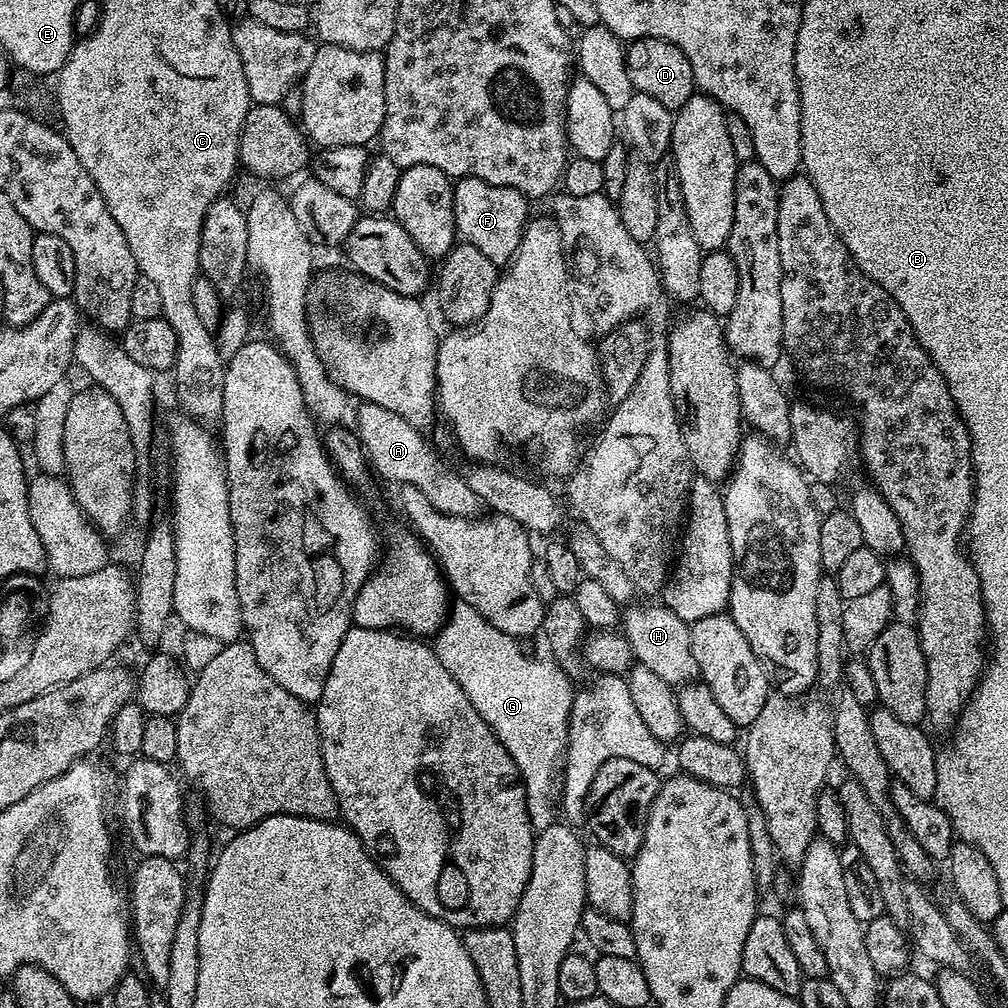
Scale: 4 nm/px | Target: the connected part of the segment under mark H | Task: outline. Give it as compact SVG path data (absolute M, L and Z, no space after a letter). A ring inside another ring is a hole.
M632 602L622 612L622 635L628 640L635 656L635 663L646 666L646 670L654 670L658 678L662 678L667 684L673 686L683 685L685 682L692 682L699 677L698 662L694 660L692 649L692 629L689 621L678 618L669 608L657 606L651 608L648 604L636 604Z

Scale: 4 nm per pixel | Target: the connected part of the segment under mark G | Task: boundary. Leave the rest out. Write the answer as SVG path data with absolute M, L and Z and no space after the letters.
M463 602L451 605L446 623L434 636L434 647L442 666L462 686L470 706L494 730L518 766L524 780L528 813L533 829L548 828L558 816L552 795L558 792L558 777L568 755L568 719L572 713L574 687L569 673L555 659L535 660L519 648L498 626L490 626L474 606Z

